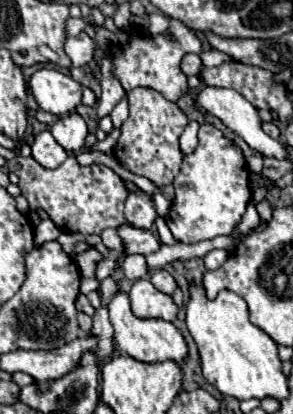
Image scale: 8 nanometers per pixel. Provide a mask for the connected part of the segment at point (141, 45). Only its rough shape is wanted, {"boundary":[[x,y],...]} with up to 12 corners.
{"boundary":[[170,19],[156,35],[134,31],[110,51],[122,87],[186,97],[180,69],[202,53],[196,31]]}

